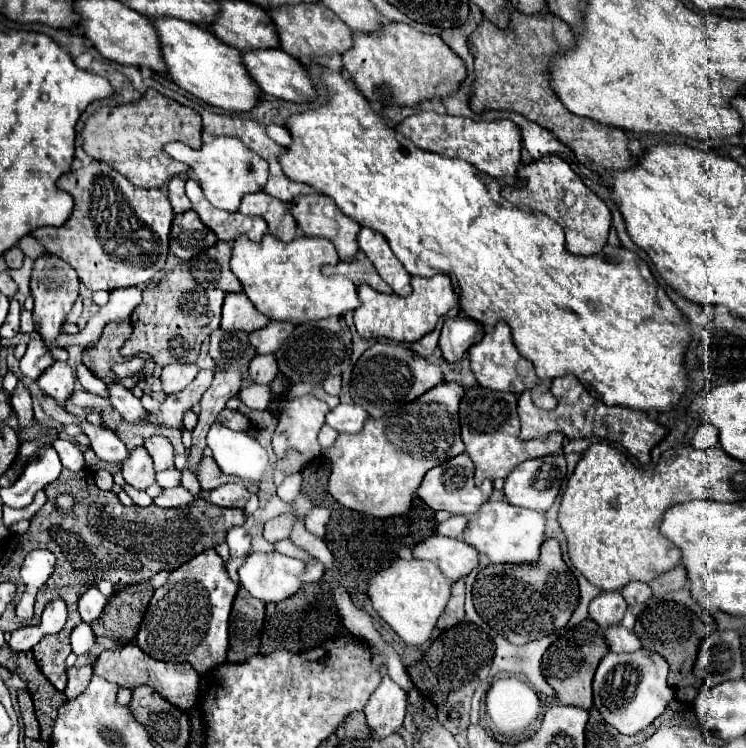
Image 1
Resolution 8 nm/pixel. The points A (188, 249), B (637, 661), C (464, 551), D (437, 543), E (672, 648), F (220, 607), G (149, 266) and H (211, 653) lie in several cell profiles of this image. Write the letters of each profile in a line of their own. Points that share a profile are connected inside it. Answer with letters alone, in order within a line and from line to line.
A
B
C D
E
F H
G

